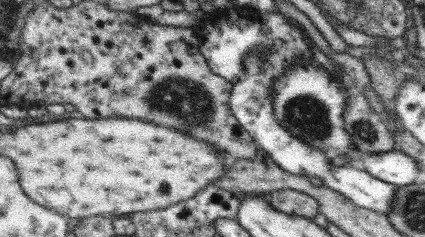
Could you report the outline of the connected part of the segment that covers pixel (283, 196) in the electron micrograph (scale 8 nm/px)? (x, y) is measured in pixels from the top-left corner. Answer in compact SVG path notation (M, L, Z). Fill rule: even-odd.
M285 189L267 195L270 205L286 215L302 215L314 220L321 211L320 202L306 192Z

